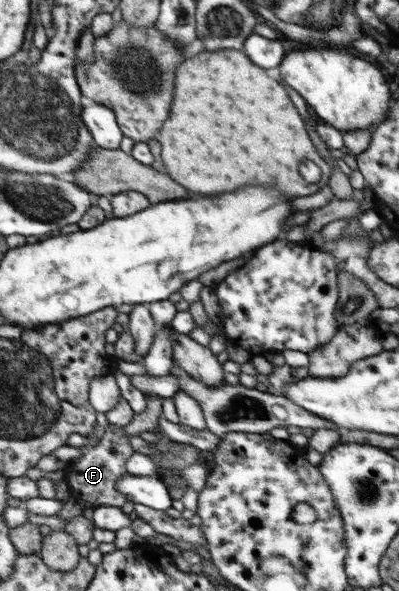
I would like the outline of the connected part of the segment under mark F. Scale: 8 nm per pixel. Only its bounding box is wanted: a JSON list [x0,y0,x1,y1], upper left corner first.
[63,396,134,508]

